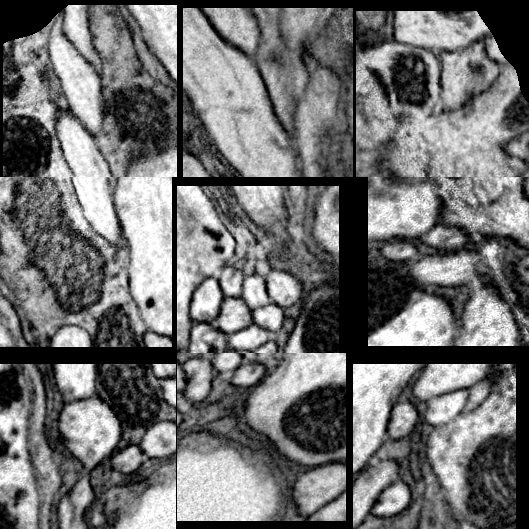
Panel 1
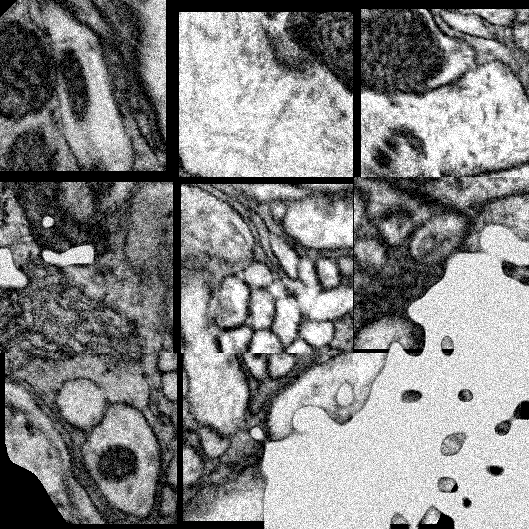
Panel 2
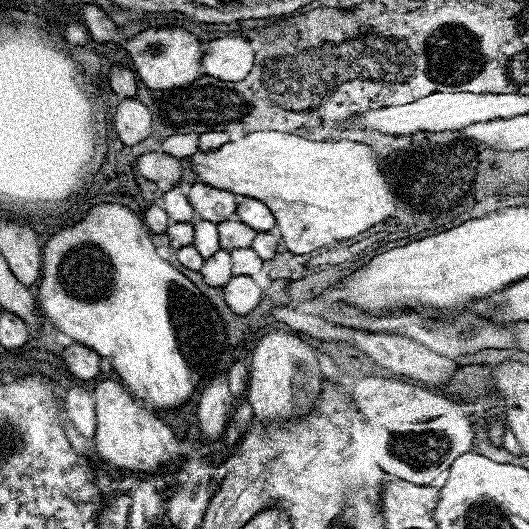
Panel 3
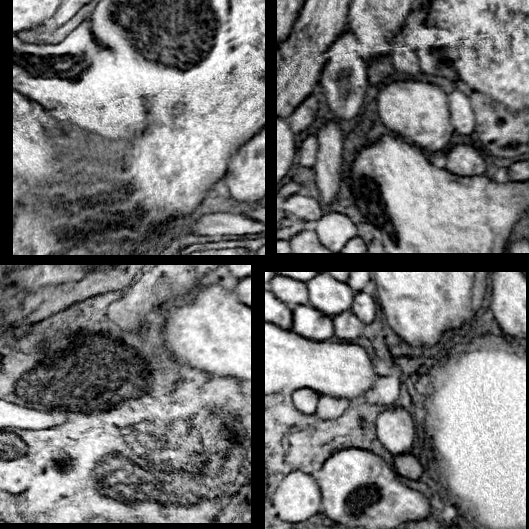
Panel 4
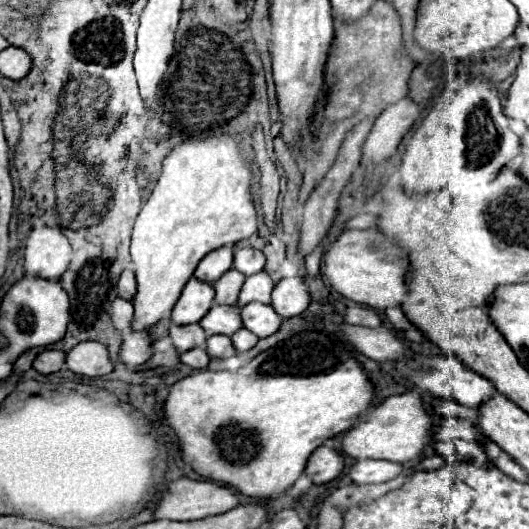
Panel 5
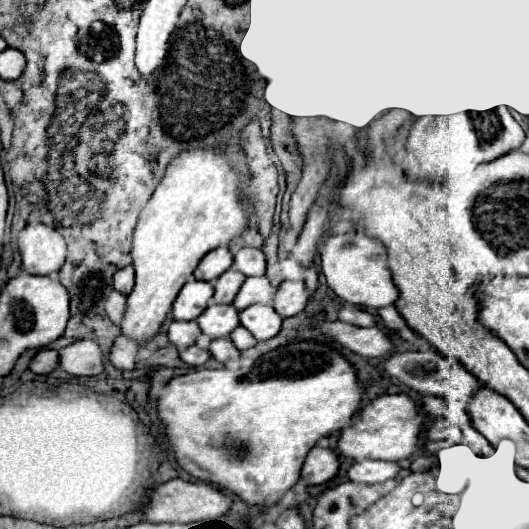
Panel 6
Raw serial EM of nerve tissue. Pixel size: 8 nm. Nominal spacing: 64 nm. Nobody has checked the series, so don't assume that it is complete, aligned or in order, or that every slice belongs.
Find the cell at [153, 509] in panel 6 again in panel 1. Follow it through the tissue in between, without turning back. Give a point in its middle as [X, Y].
[316, 487]

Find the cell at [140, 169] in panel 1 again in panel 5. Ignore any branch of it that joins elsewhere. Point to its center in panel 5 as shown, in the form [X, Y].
[203, 202]

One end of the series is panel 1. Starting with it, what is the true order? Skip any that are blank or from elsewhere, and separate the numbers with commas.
1, 3, 5, 6, 4, 2

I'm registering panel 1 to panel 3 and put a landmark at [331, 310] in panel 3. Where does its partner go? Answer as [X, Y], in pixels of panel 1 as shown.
[272, 190]

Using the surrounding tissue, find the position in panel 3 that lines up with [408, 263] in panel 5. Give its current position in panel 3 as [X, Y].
[292, 406]

